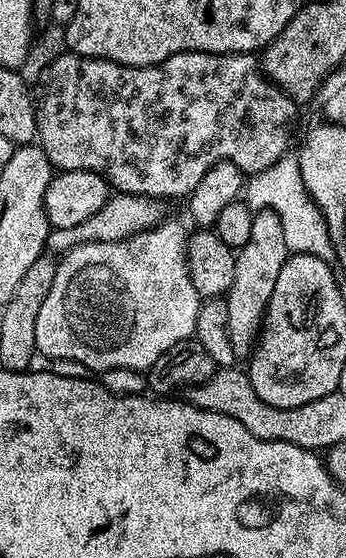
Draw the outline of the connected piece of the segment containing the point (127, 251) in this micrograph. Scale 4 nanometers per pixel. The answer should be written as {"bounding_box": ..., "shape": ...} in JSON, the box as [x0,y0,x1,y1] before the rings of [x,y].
{"bounding_box":[35,221,203,373],"shape":[[[161,221],[156,226],[140,231],[121,242],[79,244],[78,247],[71,248],[63,255],[57,265],[55,281],[51,281],[51,293],[47,293],[47,297],[43,297],[43,301],[39,305],[39,317],[35,317],[35,345],[40,354],[45,354],[50,361],[70,359],[83,365],[86,372],[89,373],[100,373],[111,369],[135,369],[146,372],[163,353],[167,353],[167,349],[171,349],[171,345],[179,345],[179,341],[194,338],[203,299],[197,294],[195,285],[189,276],[187,231],[184,231],[177,223],[167,222]]]}

